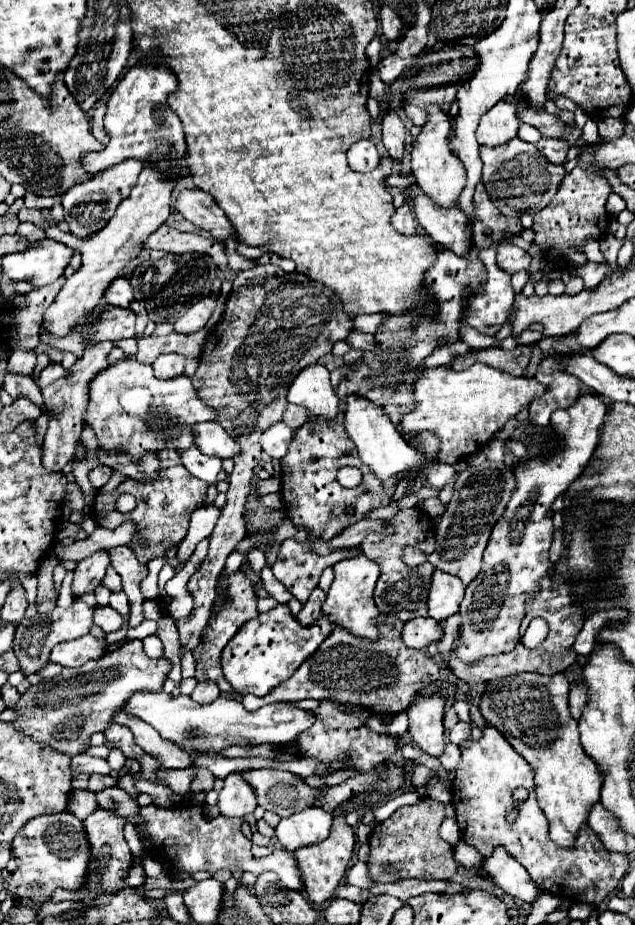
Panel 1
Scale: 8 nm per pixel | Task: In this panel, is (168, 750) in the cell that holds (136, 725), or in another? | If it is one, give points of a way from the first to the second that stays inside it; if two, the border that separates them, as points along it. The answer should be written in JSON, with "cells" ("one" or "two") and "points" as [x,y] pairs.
{"cells":"one","points":[[152,741]]}

